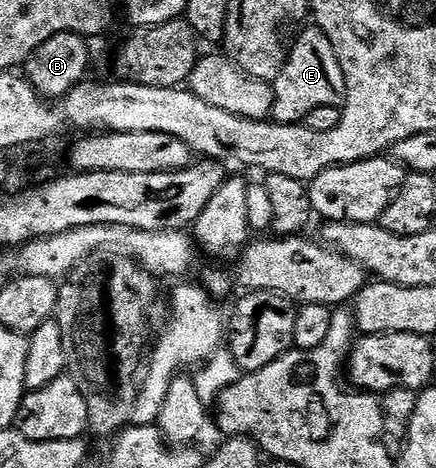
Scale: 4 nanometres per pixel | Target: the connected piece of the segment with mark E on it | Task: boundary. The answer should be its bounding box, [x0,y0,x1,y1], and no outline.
[272,26,347,125]

